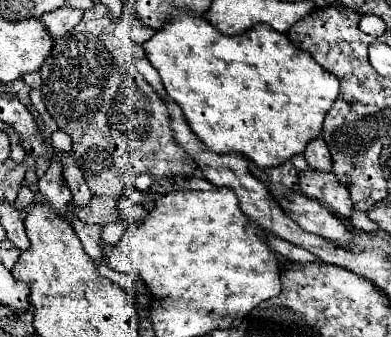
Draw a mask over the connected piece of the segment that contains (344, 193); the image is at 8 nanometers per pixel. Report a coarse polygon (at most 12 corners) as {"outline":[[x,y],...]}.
{"outline":[[300,172],[300,194],[352,214],[350,190],[332,172]]}

